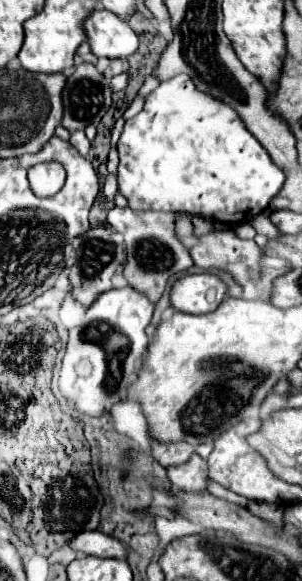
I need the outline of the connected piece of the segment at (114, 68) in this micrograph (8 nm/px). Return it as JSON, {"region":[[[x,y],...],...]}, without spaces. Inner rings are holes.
{"region":[[[113,59],[113,61],[109,63],[109,67],[103,71],[103,75],[105,75],[107,79],[111,79],[113,75],[119,75],[119,73],[125,73],[125,71],[129,71],[129,63],[127,63],[125,59]]]}

